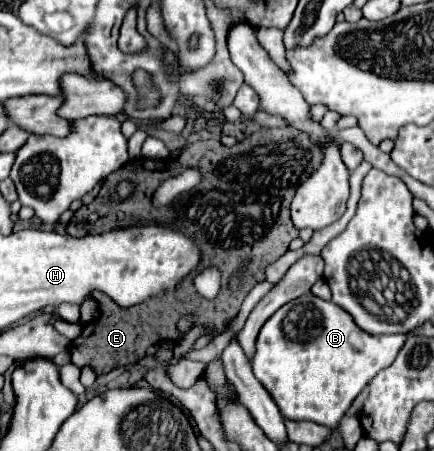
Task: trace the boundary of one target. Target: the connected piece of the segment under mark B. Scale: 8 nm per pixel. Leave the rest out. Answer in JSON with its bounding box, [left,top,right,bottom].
[252,294,408,430]

